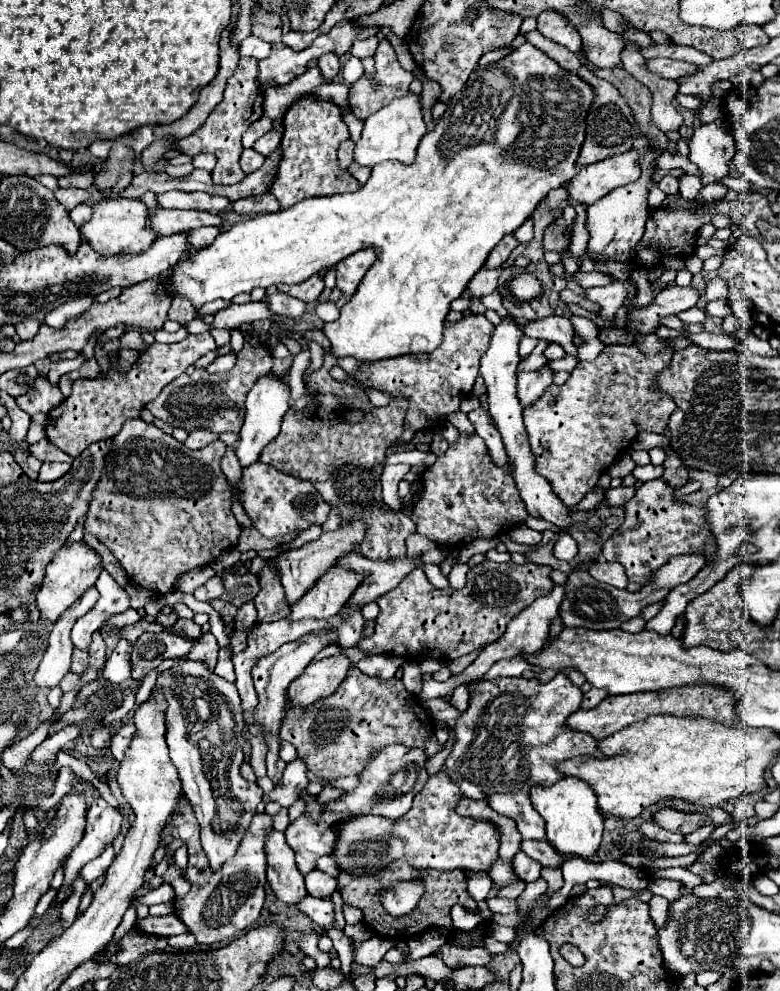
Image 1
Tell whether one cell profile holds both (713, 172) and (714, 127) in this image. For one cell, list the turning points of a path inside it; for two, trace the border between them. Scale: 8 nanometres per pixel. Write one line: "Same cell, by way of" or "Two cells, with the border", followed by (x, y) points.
Same cell, by way of (703, 142)

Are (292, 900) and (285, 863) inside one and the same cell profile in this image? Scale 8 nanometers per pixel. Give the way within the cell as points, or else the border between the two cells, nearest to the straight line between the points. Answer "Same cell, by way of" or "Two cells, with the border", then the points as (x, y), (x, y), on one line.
Same cell, by way of (285, 881)

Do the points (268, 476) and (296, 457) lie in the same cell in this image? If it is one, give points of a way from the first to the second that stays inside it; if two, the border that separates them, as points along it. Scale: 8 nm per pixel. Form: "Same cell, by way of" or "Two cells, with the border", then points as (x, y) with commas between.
Two cells, with the border (259, 460), (269, 464), (269, 466), (273, 466), (279, 472), (285, 472), (286, 475), (295, 476), (295, 478), (300, 479)

